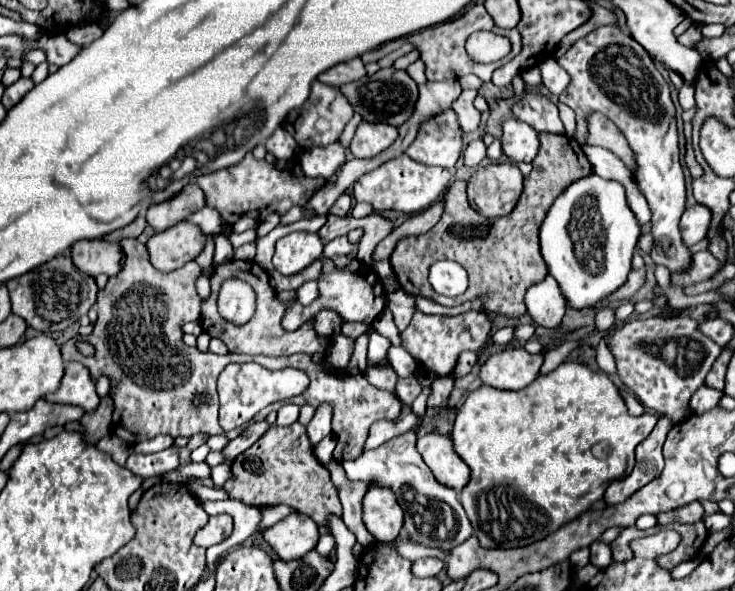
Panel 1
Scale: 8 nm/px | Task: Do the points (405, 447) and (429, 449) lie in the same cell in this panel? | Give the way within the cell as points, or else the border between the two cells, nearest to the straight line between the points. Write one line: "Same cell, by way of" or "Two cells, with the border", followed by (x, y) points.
Two cells, with the border (417, 438), (417, 450), (423, 457), (425, 464), (431, 469), (437, 482), (447, 488), (452, 488), (459, 494)

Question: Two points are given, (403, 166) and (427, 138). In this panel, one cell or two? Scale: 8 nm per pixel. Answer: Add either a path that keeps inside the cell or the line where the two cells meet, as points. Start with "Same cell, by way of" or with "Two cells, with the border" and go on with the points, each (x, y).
Two cells, with the border (406, 153), (407, 156), (409, 156), (409, 158), (412, 158), (413, 160), (420, 162), (421, 164), (427, 166), (441, 167), (453, 171)

